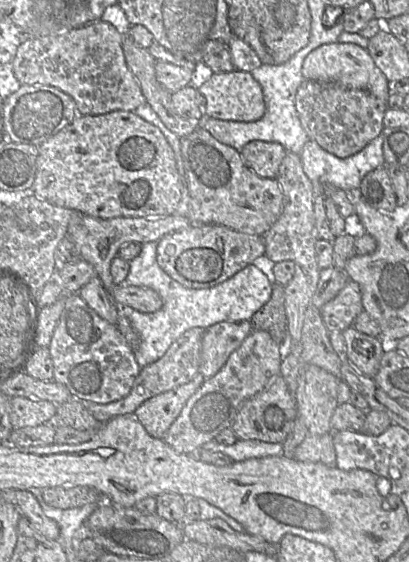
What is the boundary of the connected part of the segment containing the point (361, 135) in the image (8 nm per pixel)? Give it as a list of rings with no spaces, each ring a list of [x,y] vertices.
[[[304,79],[296,94],[296,109],[308,137],[327,152],[347,158],[361,151],[384,129],[387,101],[368,91],[354,89],[333,81]]]

